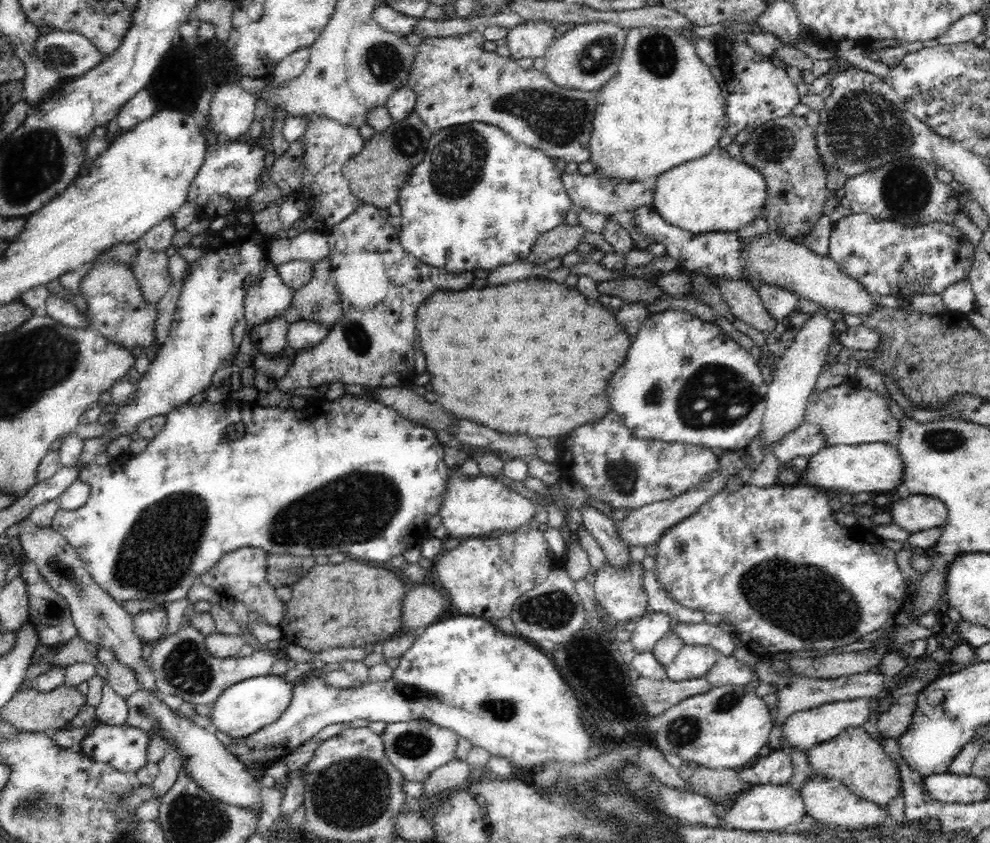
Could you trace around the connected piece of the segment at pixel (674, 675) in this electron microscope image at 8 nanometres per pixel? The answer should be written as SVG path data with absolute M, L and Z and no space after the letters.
M684 645L668 665L667 676L677 682L704 677L720 658L720 652L710 646Z

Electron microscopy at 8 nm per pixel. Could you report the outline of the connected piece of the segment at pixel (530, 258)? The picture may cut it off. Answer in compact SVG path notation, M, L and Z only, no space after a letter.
M560 224L538 238L525 260L530 264L544 265L552 258L563 257L568 252L576 250L577 245L584 240L584 234L586 229L580 224Z

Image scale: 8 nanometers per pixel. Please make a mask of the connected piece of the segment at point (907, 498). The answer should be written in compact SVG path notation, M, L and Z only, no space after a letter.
M904 494L886 507L892 517L891 522L909 533L943 528L949 512L947 506L936 497L921 494Z

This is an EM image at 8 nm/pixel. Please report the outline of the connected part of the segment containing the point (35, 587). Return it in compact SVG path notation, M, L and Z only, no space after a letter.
M16 556L15 562L21 564L19 577L25 582L27 588L30 619L38 630L40 645L52 648L68 645L72 638L77 636L77 628L74 626L67 600L46 582L38 567L28 557Z

